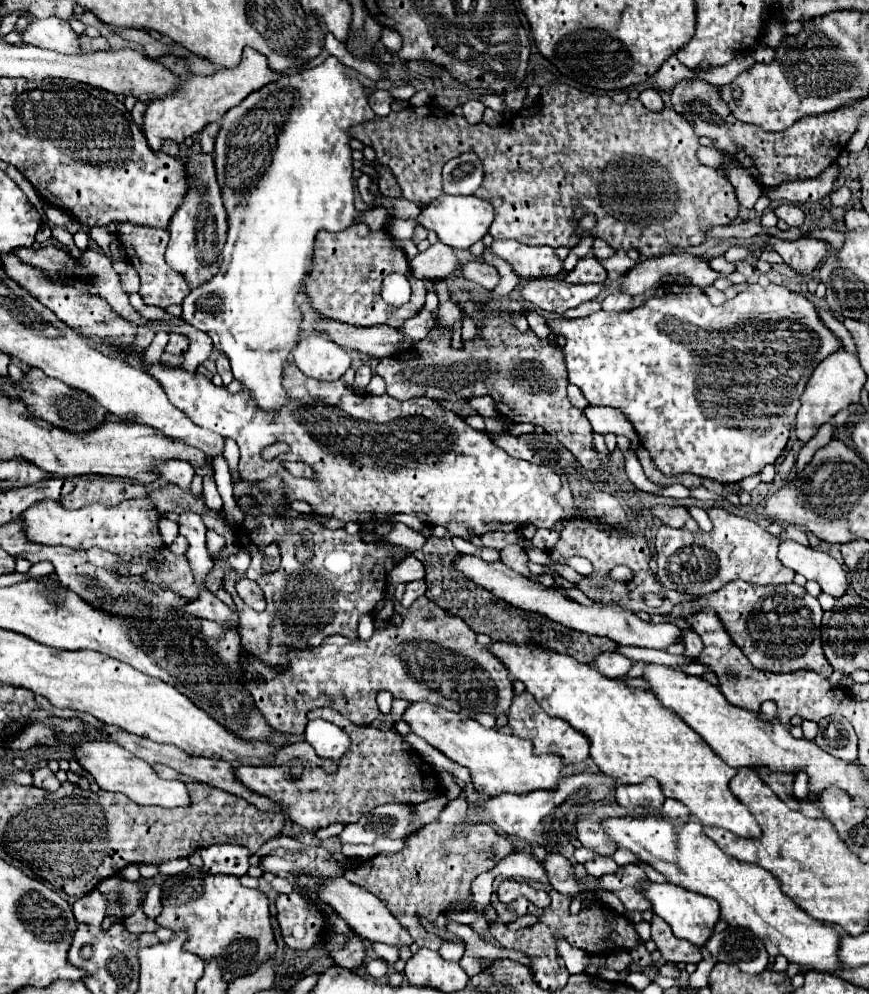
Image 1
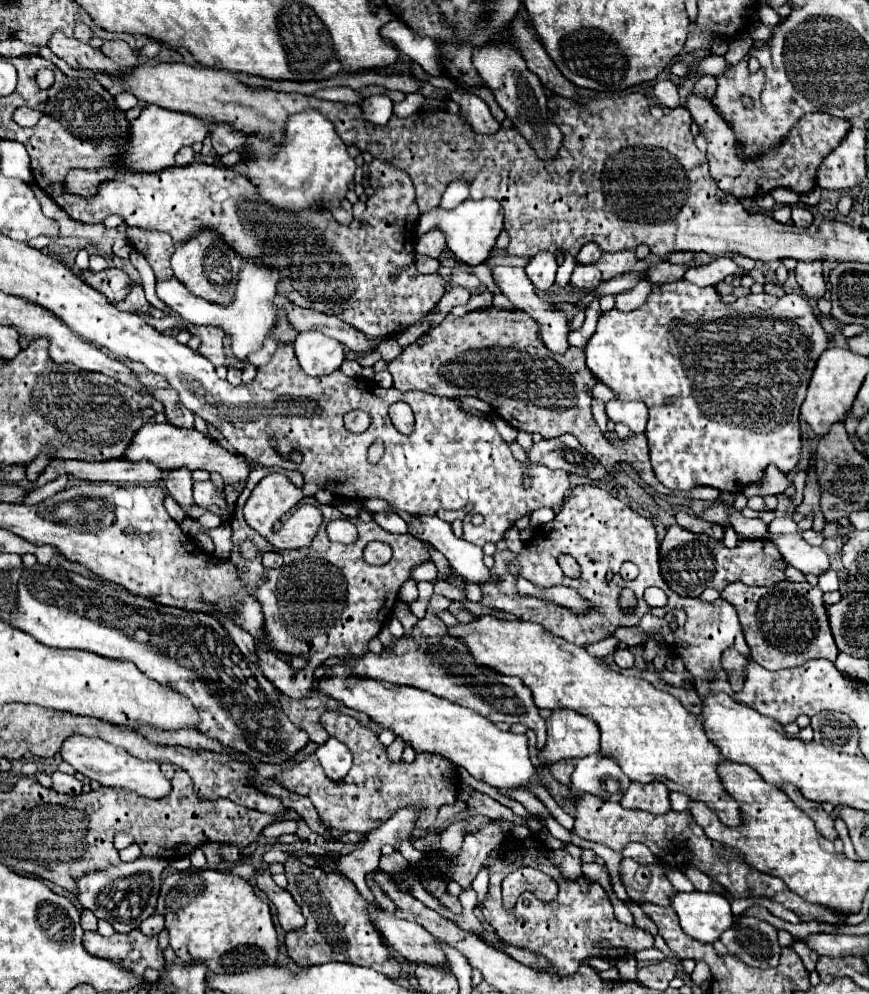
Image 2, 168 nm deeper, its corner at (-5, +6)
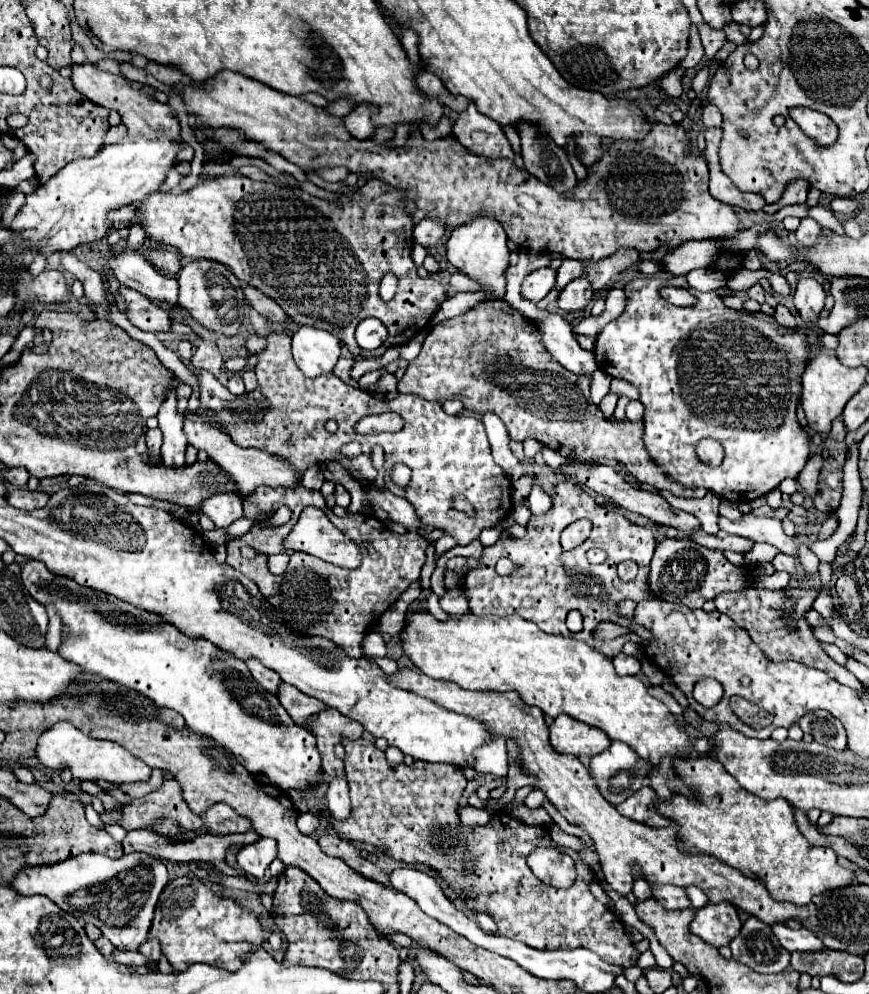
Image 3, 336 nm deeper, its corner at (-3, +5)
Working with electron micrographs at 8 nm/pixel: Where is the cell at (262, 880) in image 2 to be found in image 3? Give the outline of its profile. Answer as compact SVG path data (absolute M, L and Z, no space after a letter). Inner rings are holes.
M261 838L259 842L245 846L237 854L237 862L253 880L261 880L263 870L267 870L267 866L275 856L277 856L277 842L273 838Z

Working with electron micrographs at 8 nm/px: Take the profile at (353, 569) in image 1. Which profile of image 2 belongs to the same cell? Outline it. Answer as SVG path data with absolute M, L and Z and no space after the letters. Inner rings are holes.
M257 467L251 471L249 481L245 491L239 495L235 503L235 513L231 519L231 529L233 529L233 549L229 561L237 565L241 571L241 579L247 581L247 589L255 591L255 597L263 605L265 613L265 641L257 643L257 657L259 657L259 667L263 675L287 697L293 699L303 699L311 695L313 689L313 673L319 665L323 665L331 657L361 657L367 653L367 643L381 631L381 627L387 623L391 617L395 603L399 599L399 589L401 585L411 579L411 569L427 563L431 559L429 549L425 543L415 539L413 535L393 535L383 531L375 521L363 523L359 517L353 517L355 527L359 529L359 539L355 543L343 545L343 543L333 543L327 539L327 523L345 519L335 507L323 505L323 525L313 539L313 543L305 549L295 549L295 551L279 551L283 555L283 565L279 569L269 569L267 577L269 581L263 581L265 569L261 569L261 555L265 551L277 551L267 543L257 531L253 531L247 521L243 519L243 505L249 499L251 491L255 485L271 475L273 471L279 471L283 475L285 469L277 467ZM251 539L259 547L259 557L253 561L247 561L241 557L237 551L241 541ZM369 541L389 541L393 547L393 557L387 565L383 567L373 567L365 563L363 559L363 549ZM283 655L301 655L309 659L309 665L299 671L291 673L291 667L287 661L283 661Z

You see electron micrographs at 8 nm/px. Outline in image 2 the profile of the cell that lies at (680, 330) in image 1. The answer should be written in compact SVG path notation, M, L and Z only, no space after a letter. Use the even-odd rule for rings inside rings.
M681 279L681 281L673 281L673 283L655 285L651 289L647 301L635 311L621 313L617 309L611 309L611 311L603 313L599 317L595 335L589 339L589 343L585 347L585 355L587 355L587 367L591 369L591 373L601 383L611 387L617 393L619 399L623 399L623 401L637 399L637 401L643 401L649 407L649 421L647 421L645 437L649 441L649 455L651 455L653 471L665 487L669 487L669 489L693 489L693 487L705 485L705 487L715 487L719 491L735 495L743 489L741 485L759 483L763 479L763 473L765 473L769 463L777 465L781 473L791 473L797 467L797 463L801 459L799 407L805 399L805 391L807 391L813 367L815 367L819 355L827 349L827 343L829 343L829 337L823 331L817 317L813 315L813 309L809 307L807 297L803 297L803 295L787 293L783 297L773 297L773 295L767 295L767 293L759 293L759 295L751 293L747 297L737 299L733 305L725 305L715 287L697 287L697 285Z

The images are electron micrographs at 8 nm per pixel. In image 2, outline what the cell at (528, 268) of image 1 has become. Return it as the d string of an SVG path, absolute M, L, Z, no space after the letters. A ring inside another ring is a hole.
M537 253L531 263L525 267L527 277L539 291L549 291L555 283L555 273L557 273L557 261L553 253Z

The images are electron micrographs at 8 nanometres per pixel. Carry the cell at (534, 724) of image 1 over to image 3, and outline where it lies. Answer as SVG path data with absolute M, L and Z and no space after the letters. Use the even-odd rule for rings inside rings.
M567 714L555 718L555 722L549 726L549 734L553 750L559 754L573 754L577 758L591 758L593 754L599 754L611 746L611 740L603 734L603 730L573 720Z

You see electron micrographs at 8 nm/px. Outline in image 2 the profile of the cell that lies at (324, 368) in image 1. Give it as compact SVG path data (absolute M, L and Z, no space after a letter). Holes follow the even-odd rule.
M303 331L295 339L295 355L301 369L311 377L323 377L341 367L345 351L339 341L317 331Z

